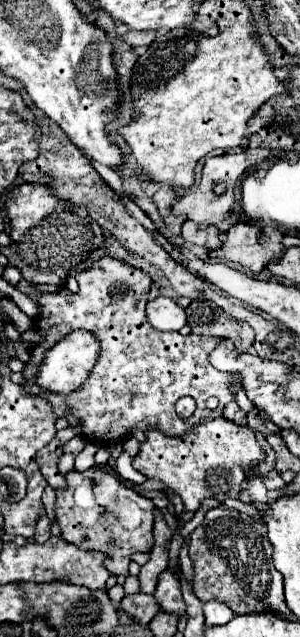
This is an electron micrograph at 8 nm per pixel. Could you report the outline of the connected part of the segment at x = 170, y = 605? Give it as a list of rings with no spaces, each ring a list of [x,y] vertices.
[[[180,566],[162,572],[154,596],[156,596],[156,600],[160,602],[162,610],[166,610],[166,612],[176,612],[178,616],[182,616],[184,610],[186,610],[186,604],[184,604],[182,590],[180,590],[180,578],[178,578],[178,574],[176,574],[178,570],[180,570]]]

